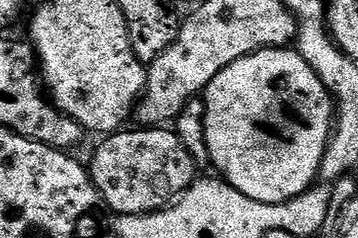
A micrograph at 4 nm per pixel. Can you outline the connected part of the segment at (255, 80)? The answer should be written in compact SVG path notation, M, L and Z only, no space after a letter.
M287 46L267 47L261 51L250 53L238 61L234 61L234 65L226 65L226 69L222 69L222 73L218 73L218 77L214 77L214 81L210 81L210 85L204 88L202 98L204 101L206 143L211 166L216 166L221 171L217 172L222 176L224 182L230 184L234 189L238 189L238 193L263 203L286 203L290 199L297 199L303 195L317 182L322 157L334 135L334 100L330 92L322 85L318 73L314 73L314 69L310 69L310 65L301 57L299 51Z

